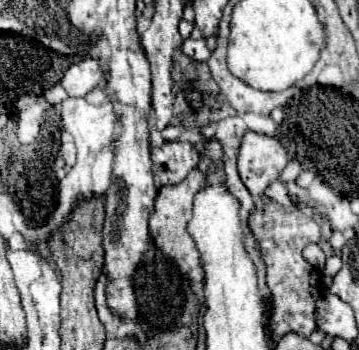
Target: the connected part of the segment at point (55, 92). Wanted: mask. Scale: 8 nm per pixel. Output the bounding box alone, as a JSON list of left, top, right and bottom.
[43,85,69,105]

